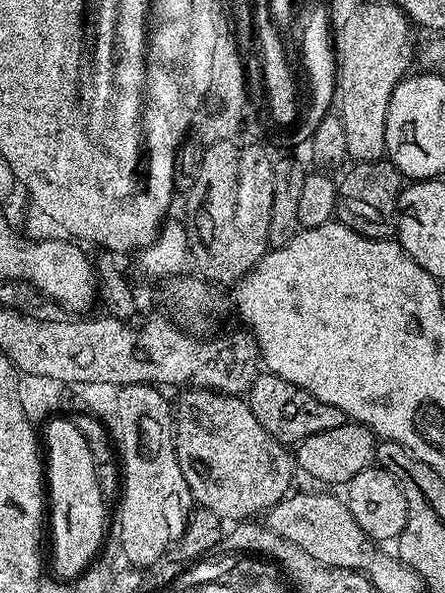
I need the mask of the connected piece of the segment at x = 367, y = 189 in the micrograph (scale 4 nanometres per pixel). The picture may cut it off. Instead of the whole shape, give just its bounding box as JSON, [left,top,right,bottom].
[335,162,402,239]

